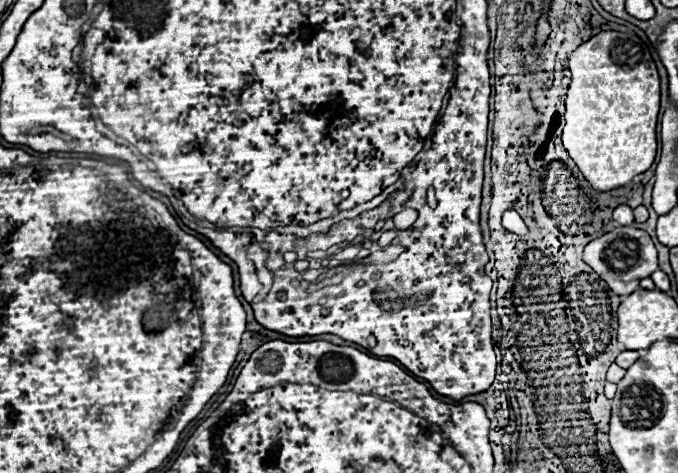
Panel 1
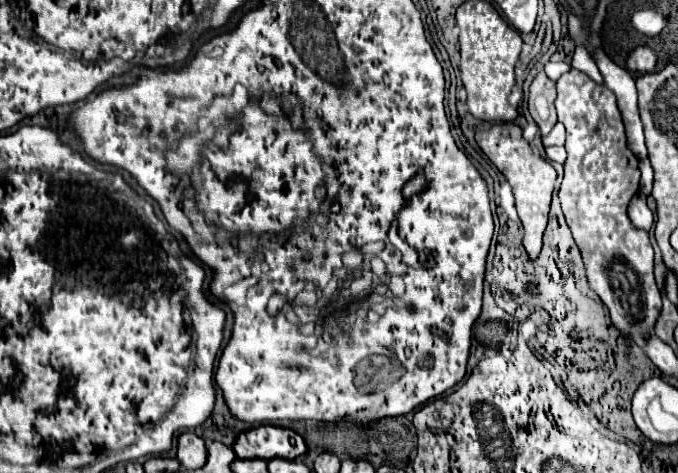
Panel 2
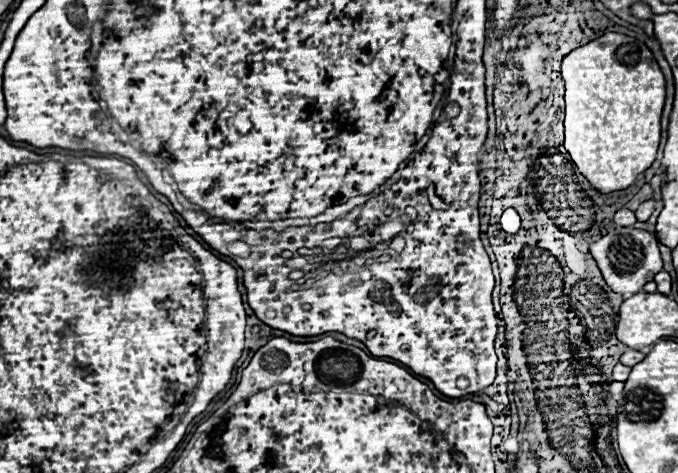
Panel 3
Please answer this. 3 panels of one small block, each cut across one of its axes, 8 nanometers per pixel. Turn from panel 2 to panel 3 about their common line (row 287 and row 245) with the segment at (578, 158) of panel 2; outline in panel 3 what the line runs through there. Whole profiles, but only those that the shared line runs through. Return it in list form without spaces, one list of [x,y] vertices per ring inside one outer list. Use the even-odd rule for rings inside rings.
[[[616,228],[614,232],[602,236],[598,242],[590,246],[590,254],[600,268],[606,284],[612,288],[612,292],[622,294],[624,298],[634,296],[634,292],[640,292],[642,286],[662,270],[662,258],[658,252],[658,240],[654,234],[646,230],[636,228]]]

